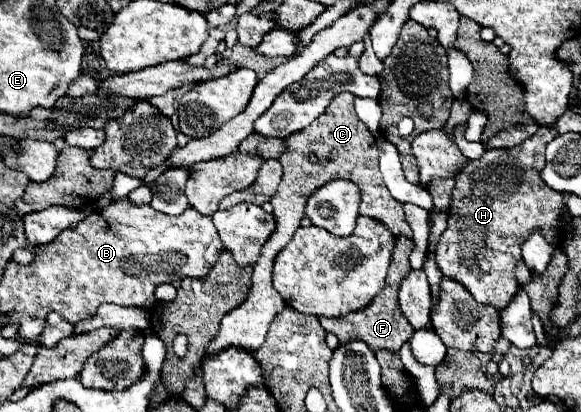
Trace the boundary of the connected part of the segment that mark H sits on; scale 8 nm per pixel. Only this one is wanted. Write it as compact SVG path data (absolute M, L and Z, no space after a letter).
M541 127L537 135L511 149L487 149L481 159L469 161L463 167L453 189L449 227L443 231L437 245L437 265L445 277L463 283L479 303L493 305L499 311L507 307L519 291L515 265L521 261L521 243L535 231L541 233L549 243L555 243L555 235L559 235L559 217L565 209L565 197L563 193L547 187L541 179L541 169L545 167L545 147L553 137L555 133L549 127Z

